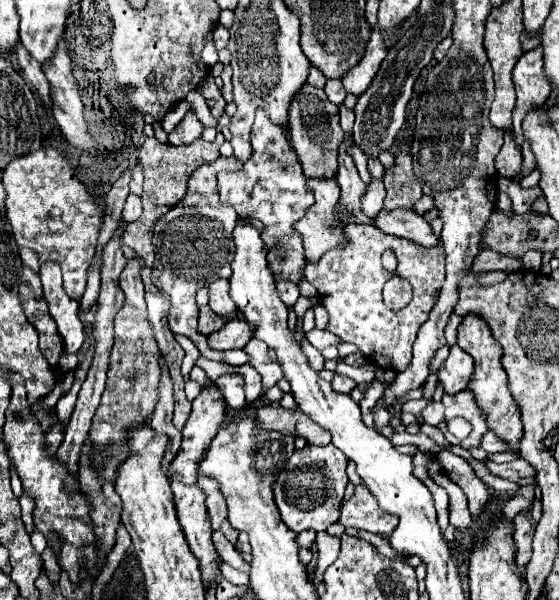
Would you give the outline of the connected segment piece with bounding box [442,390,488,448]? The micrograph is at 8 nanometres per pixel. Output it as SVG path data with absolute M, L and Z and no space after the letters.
M462 390L462 392L452 394L452 396L444 394L442 404L446 408L446 414L444 414L446 420L450 420L452 416L462 416L472 424L470 436L466 440L462 440L460 446L464 446L464 448L480 446L482 436L488 432L488 422L486 422L484 412L478 408L478 404L474 400L474 394L470 390Z

